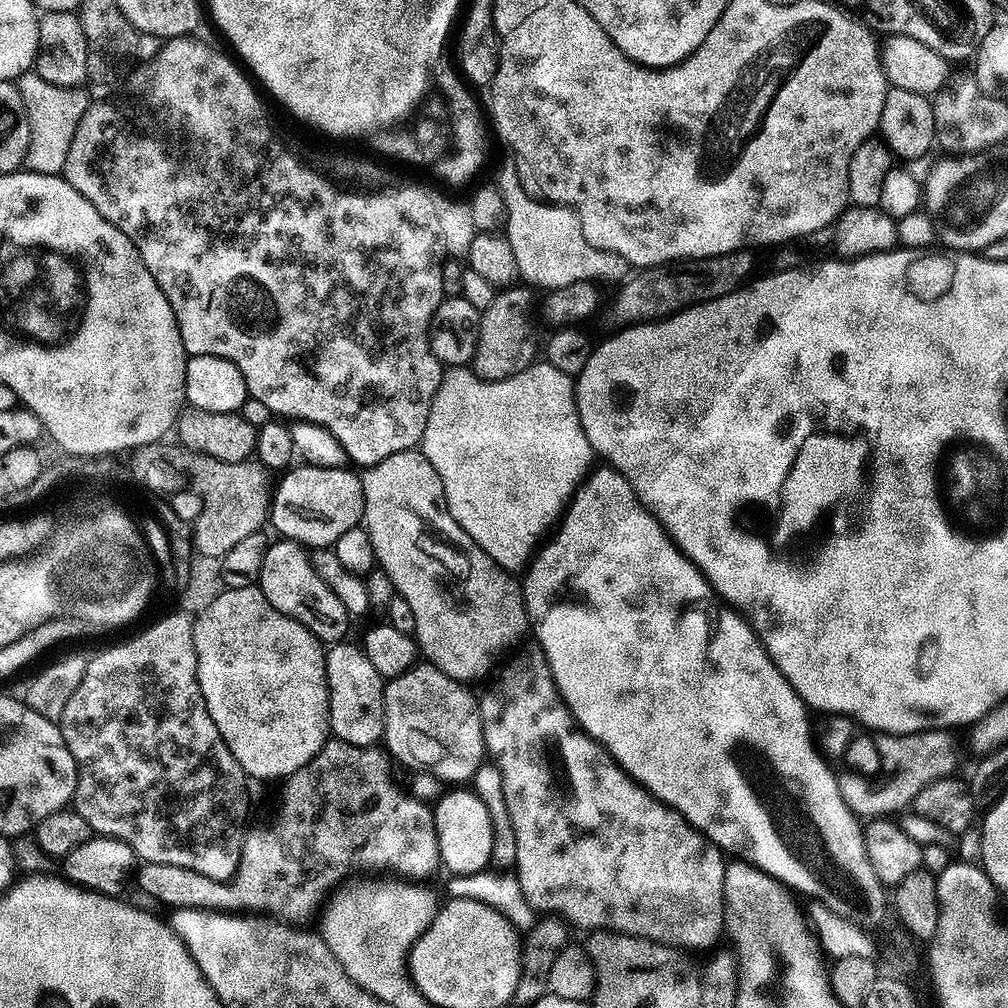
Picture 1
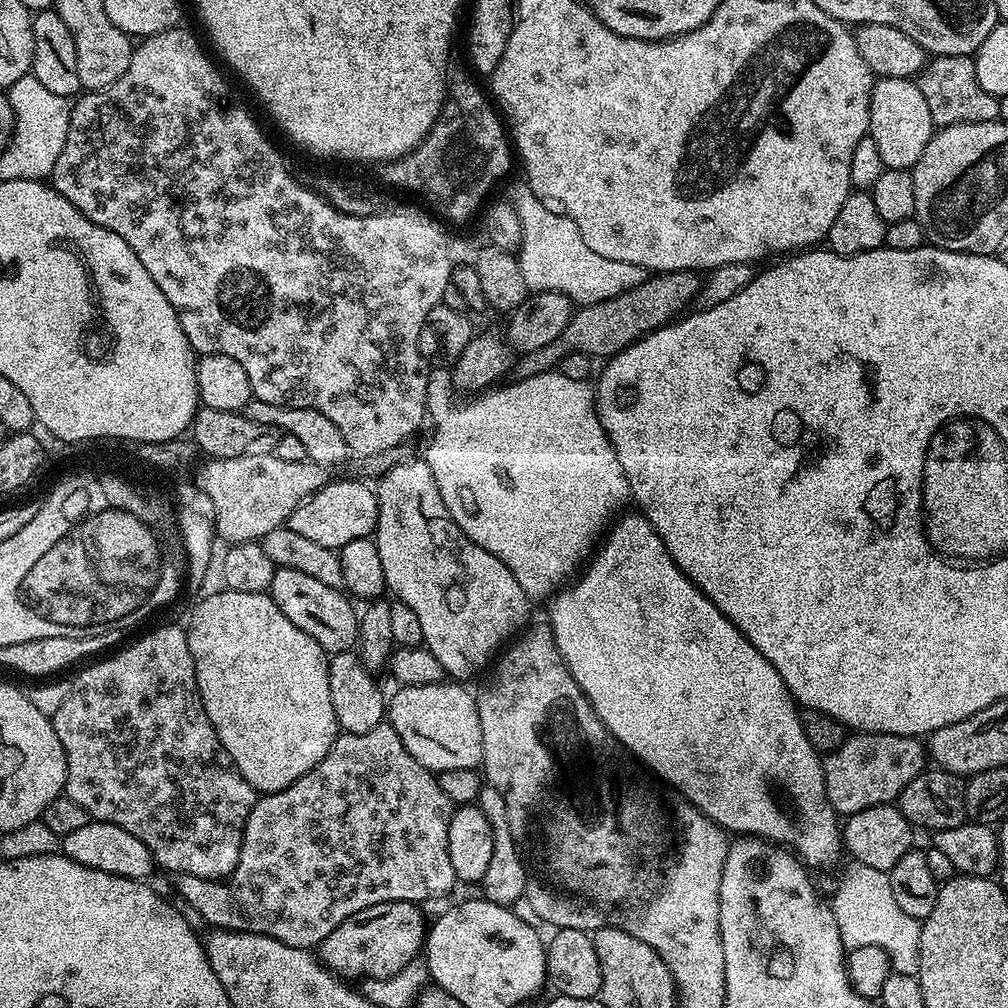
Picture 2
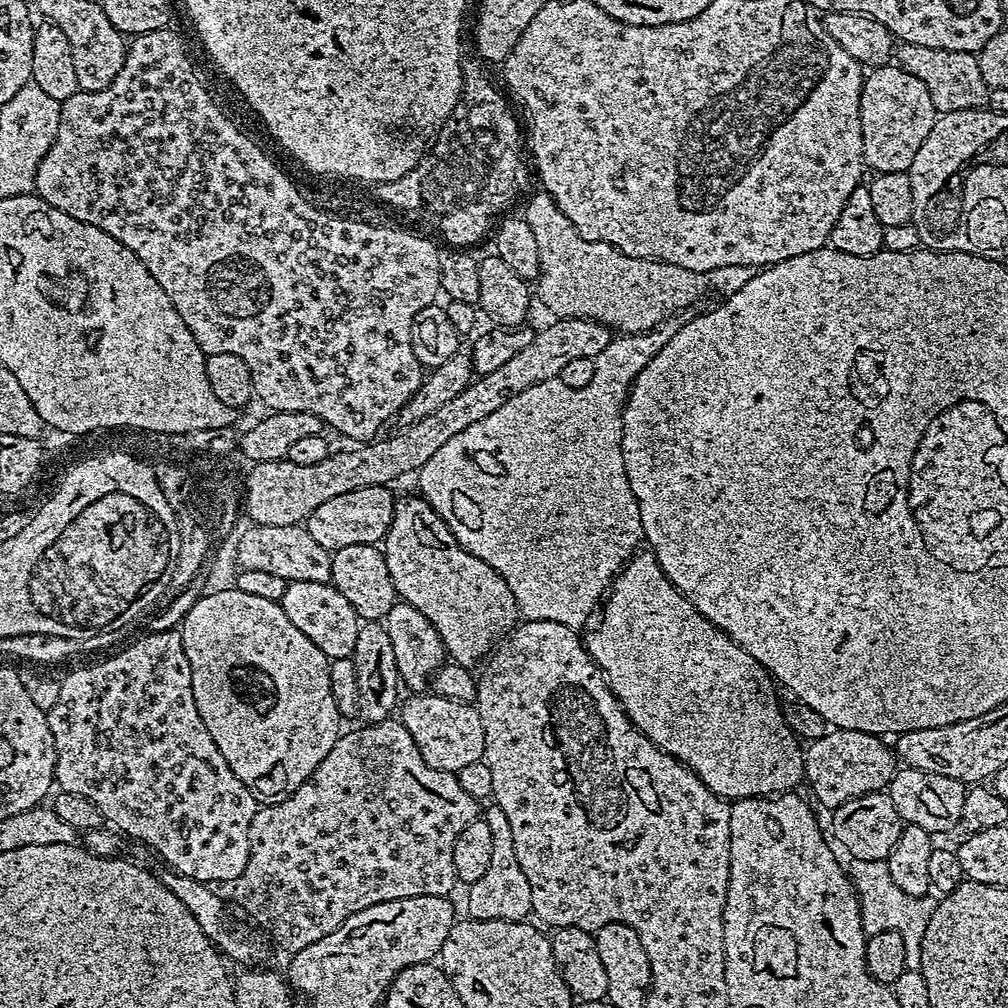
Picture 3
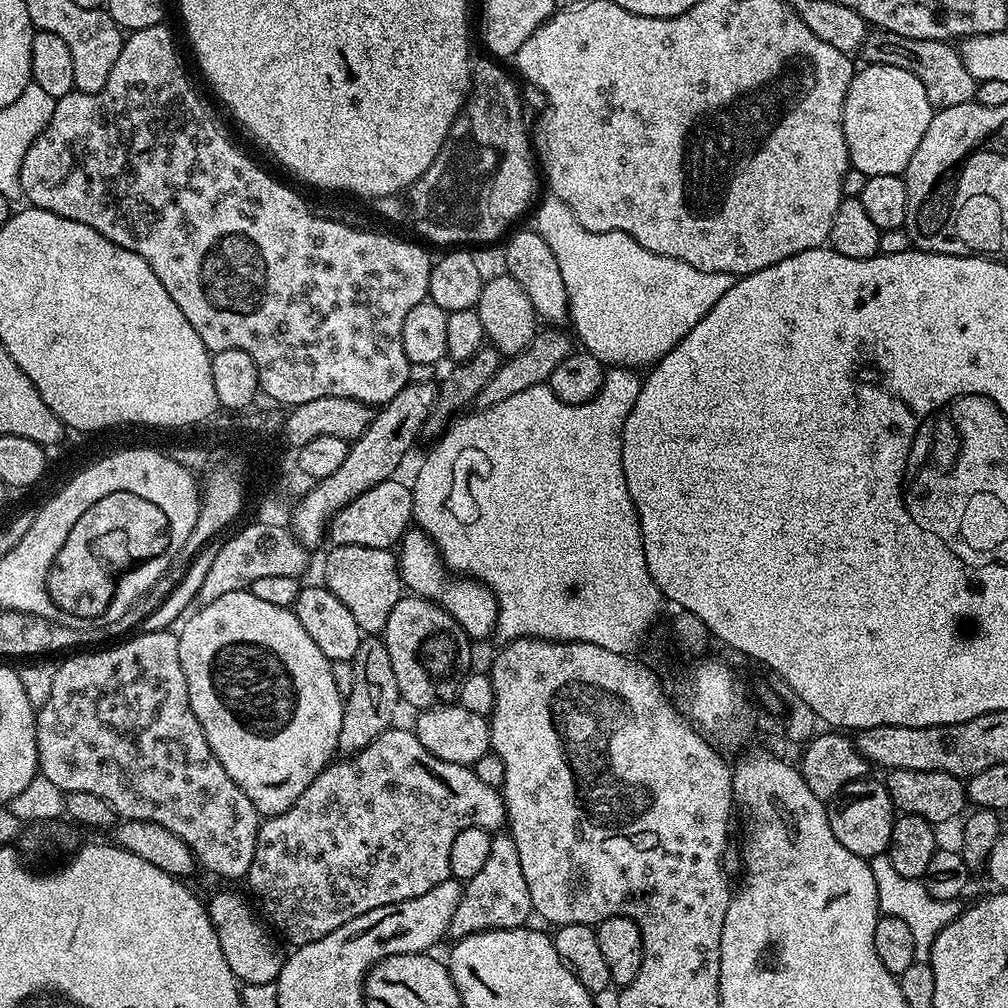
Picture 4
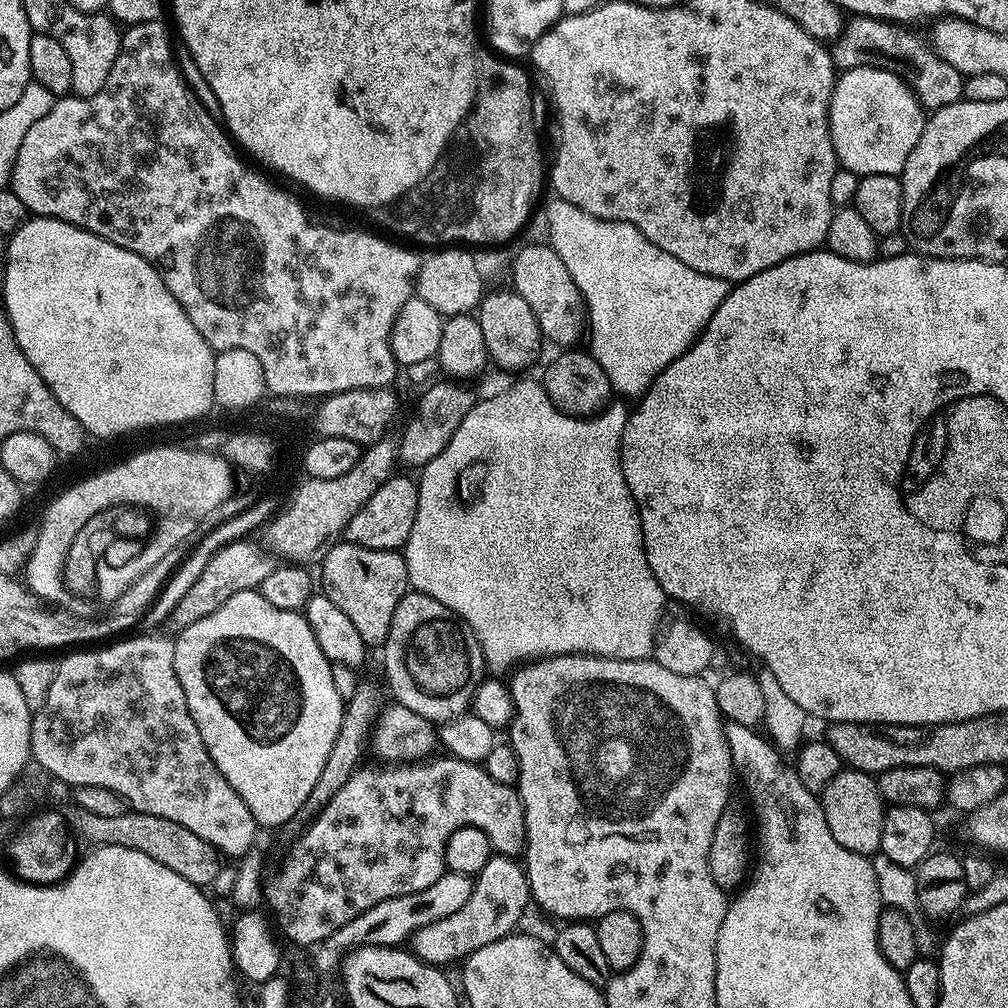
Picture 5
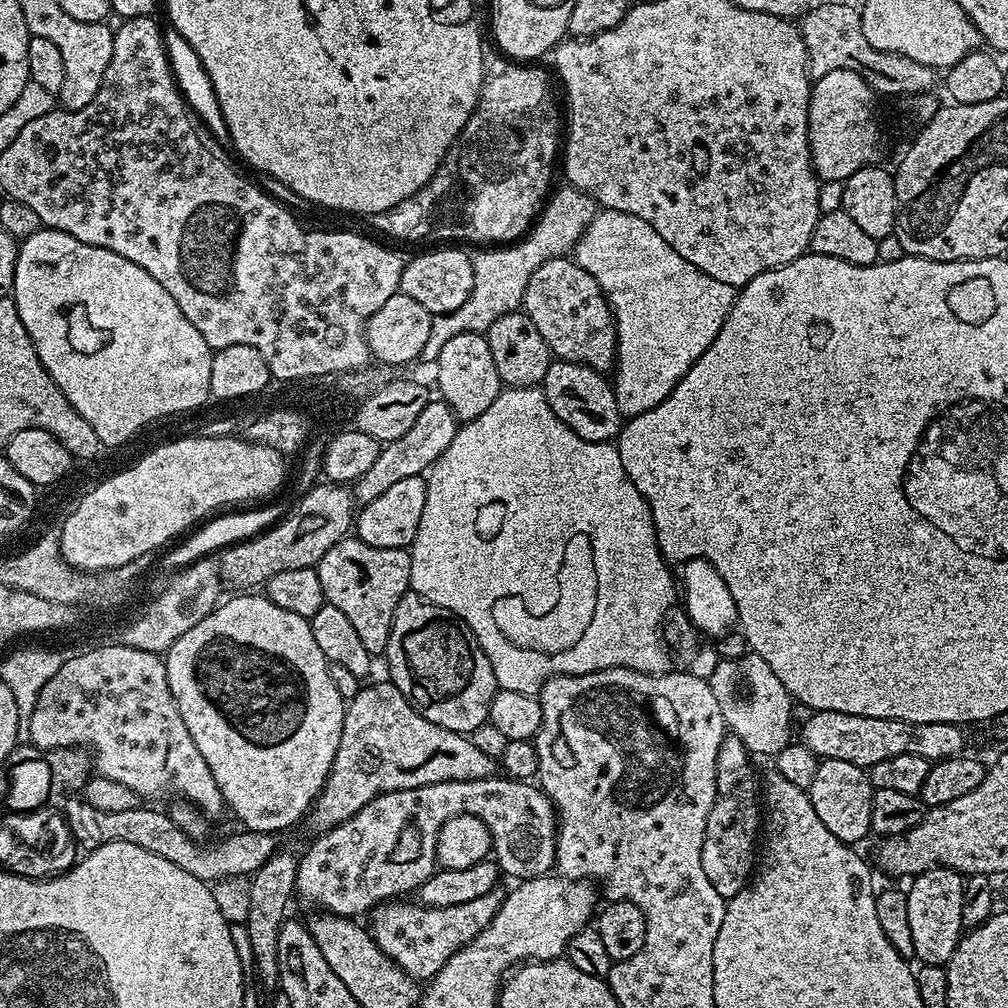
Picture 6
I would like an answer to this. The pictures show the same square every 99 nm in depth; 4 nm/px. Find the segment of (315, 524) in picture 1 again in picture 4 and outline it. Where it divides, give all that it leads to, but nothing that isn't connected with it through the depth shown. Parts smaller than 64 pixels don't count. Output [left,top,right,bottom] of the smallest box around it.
[326,478,413,549]

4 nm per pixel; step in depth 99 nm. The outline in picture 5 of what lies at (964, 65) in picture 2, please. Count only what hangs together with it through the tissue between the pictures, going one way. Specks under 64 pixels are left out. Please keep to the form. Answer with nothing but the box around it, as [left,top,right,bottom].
[831,15,966,110]

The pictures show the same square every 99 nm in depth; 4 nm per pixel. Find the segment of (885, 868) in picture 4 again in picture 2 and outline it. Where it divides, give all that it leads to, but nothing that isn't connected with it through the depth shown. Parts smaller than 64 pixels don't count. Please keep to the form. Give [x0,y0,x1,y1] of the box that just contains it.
[830,863,920,975]

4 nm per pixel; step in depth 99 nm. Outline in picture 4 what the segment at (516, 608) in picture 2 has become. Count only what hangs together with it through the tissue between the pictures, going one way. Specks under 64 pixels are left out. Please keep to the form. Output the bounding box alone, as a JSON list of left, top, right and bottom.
[398,526,498,642]

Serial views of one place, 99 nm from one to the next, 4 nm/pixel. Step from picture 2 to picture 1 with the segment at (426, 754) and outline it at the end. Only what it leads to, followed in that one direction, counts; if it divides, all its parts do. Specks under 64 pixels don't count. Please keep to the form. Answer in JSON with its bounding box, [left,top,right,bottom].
[384,663,485,782]

